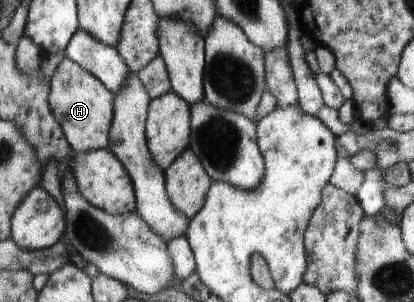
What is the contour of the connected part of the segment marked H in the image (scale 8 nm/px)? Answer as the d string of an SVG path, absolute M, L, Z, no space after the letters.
M65 57L57 66L51 78L51 91L48 92L48 106L58 120L62 134L74 153L108 149L108 132L114 118L114 93L91 72Z

